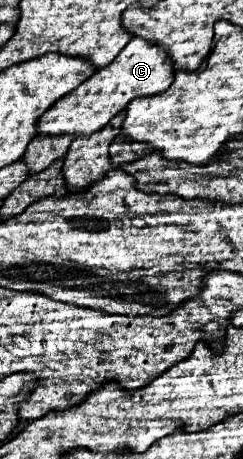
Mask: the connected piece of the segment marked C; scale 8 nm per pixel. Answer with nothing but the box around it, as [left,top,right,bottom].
[37,38,173,136]

